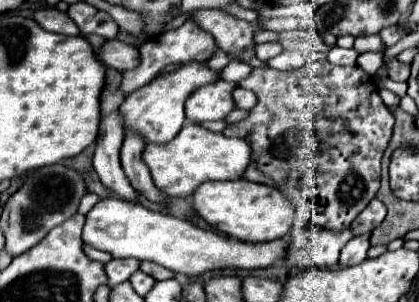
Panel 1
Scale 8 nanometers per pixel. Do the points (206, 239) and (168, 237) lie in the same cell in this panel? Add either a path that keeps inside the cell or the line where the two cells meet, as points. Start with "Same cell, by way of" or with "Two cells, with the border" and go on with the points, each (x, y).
Same cell, by way of (205, 241), (178, 239)

